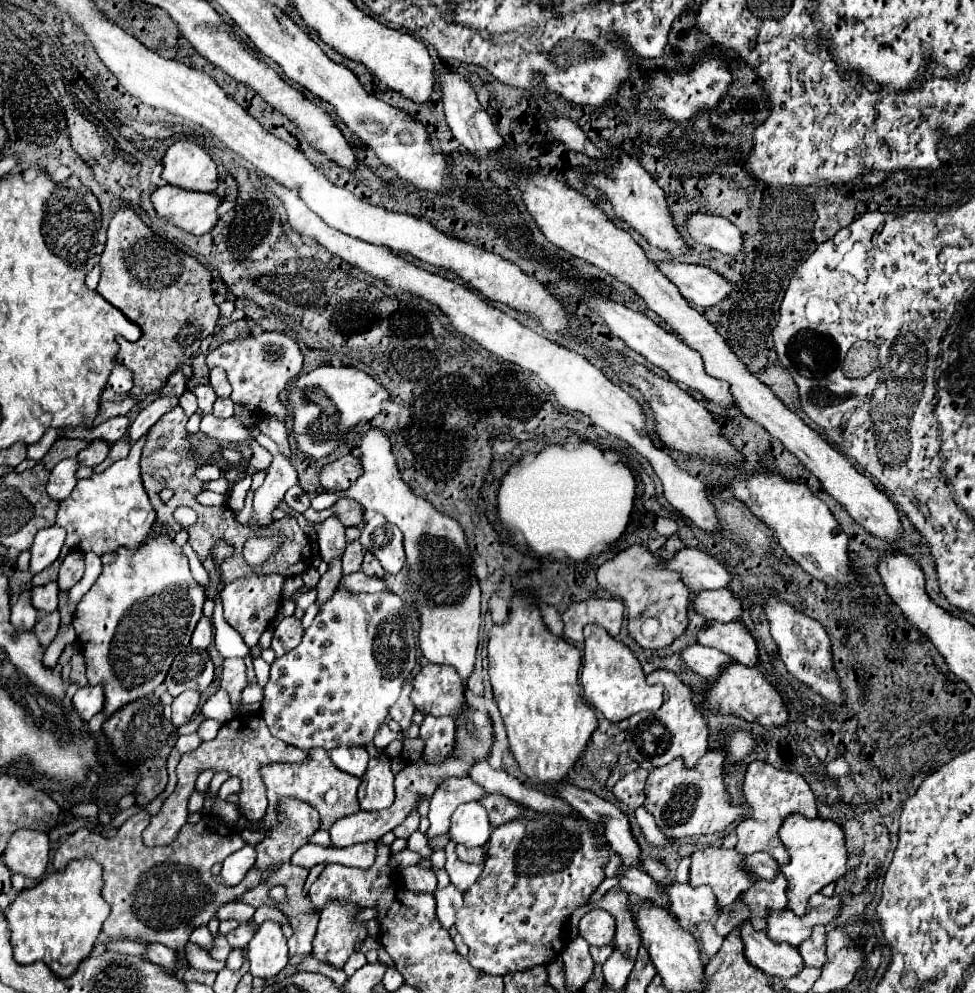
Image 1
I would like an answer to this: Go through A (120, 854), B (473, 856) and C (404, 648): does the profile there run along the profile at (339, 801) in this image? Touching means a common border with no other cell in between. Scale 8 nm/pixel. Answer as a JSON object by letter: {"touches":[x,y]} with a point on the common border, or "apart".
{"A":{"touches":[243,838]},"B":"apart","C":{"touches":[320,748]}}

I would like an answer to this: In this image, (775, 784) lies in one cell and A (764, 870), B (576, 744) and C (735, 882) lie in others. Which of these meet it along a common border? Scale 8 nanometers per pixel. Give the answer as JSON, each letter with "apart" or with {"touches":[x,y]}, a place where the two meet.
{"A":{"touches":[767,853]},"B":"apart","C":{"touches":[738,853]}}

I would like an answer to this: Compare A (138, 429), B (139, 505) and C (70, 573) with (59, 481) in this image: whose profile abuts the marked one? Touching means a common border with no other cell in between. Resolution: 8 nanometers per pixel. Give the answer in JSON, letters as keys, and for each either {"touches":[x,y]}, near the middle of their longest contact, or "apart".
{"A":"apart","B":{"touches":[70,493]},"C":"apart"}

